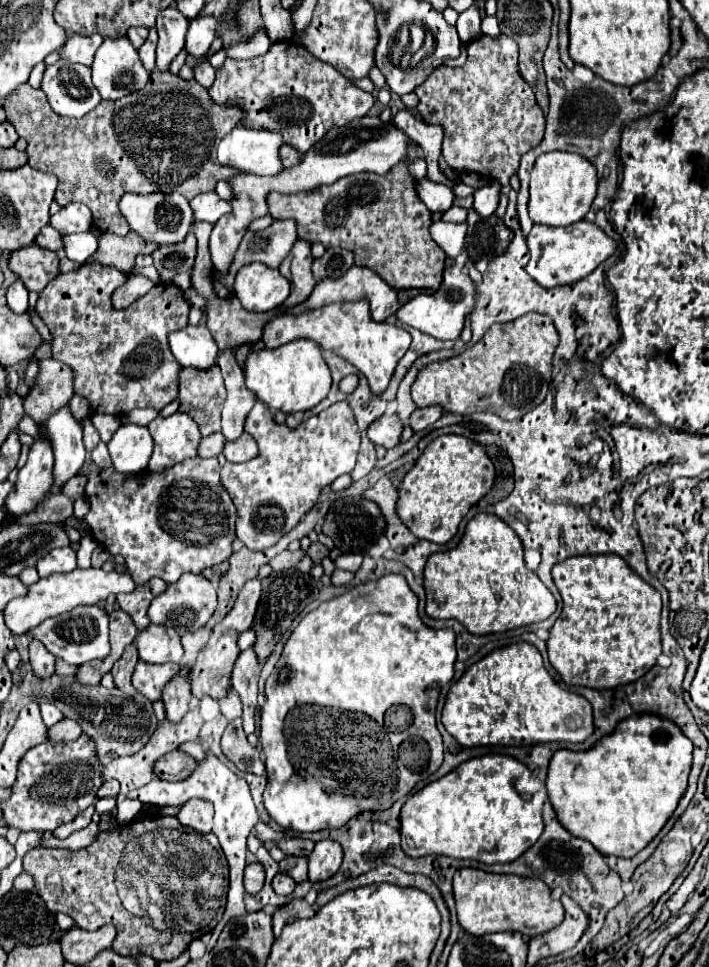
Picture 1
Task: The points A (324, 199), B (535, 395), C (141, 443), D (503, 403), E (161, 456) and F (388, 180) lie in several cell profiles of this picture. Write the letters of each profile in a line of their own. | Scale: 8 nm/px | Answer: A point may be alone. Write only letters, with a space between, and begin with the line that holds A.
A F
B D
C
E

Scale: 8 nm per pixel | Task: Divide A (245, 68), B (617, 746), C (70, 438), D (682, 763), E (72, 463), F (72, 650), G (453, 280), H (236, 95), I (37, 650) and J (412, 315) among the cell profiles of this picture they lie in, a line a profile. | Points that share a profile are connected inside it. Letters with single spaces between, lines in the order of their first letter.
A H
B D
C E
F
G J
I

